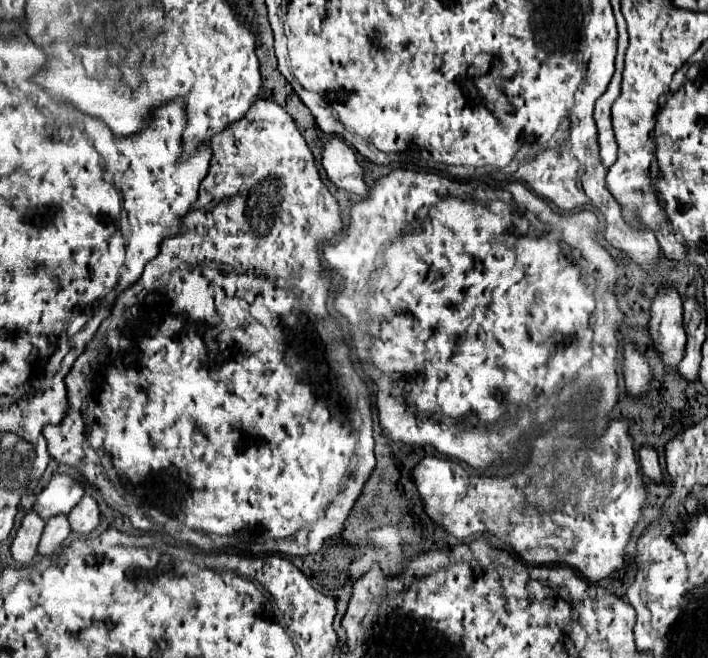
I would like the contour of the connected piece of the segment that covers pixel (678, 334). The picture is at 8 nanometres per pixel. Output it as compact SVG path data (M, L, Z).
M663 288L651 300L649 334L655 348L661 352L665 366L677 368L685 350L685 330L681 324L681 296L675 288Z

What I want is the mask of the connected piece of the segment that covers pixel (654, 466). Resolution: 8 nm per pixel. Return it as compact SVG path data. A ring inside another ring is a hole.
M649 444L641 446L641 468L645 476L653 478L655 482L661 482L661 466L659 466L659 456L657 450Z

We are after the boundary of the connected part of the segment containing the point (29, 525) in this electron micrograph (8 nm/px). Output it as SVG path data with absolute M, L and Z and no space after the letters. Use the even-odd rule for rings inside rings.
M35 510L25 514L21 528L17 530L17 536L11 544L11 554L19 564L29 564L33 560L41 534L43 534L43 526L45 526L45 522Z

